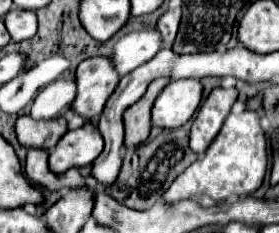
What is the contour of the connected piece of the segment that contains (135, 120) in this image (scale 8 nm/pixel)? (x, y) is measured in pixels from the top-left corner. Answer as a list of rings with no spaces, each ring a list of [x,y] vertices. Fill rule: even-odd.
[[[153,80],[143,94],[141,100],[137,100],[133,106],[129,106],[123,114],[125,122],[125,148],[137,146],[147,140],[151,130],[151,106],[153,100],[159,96],[159,92],[169,84],[169,80]]]

